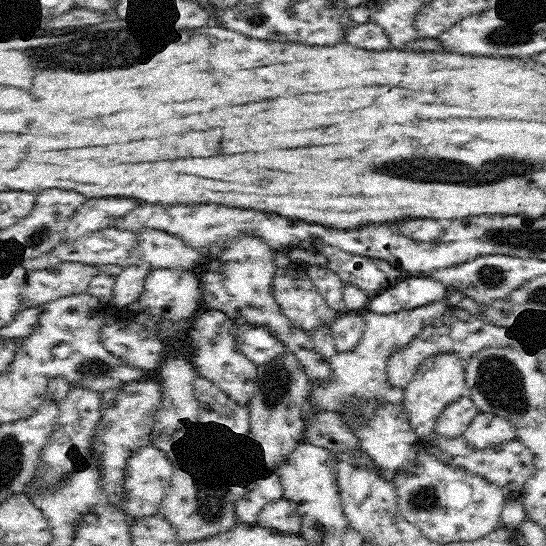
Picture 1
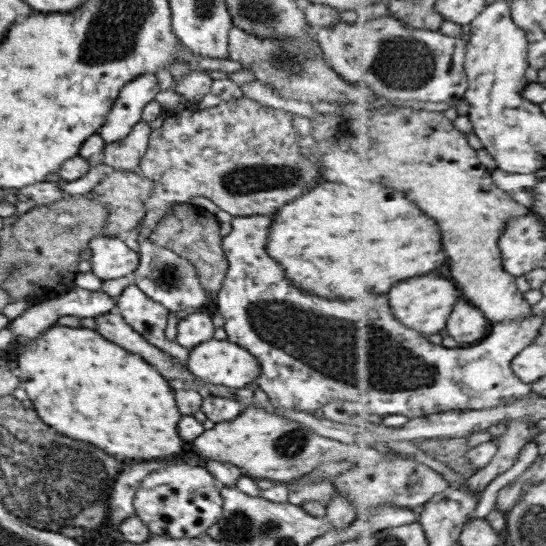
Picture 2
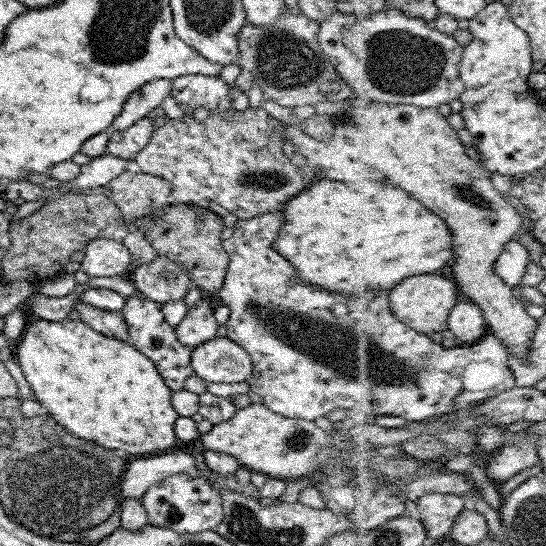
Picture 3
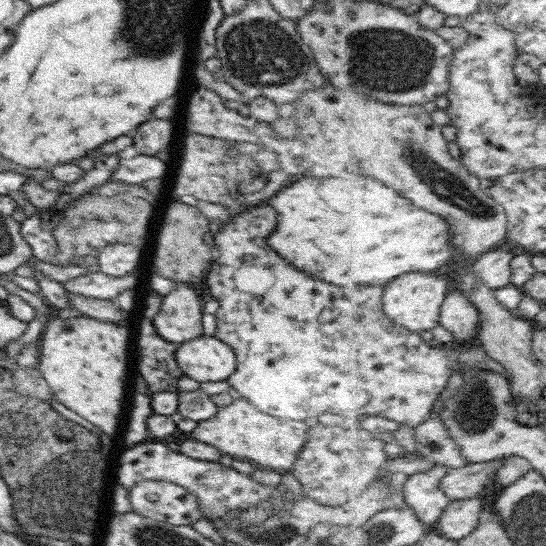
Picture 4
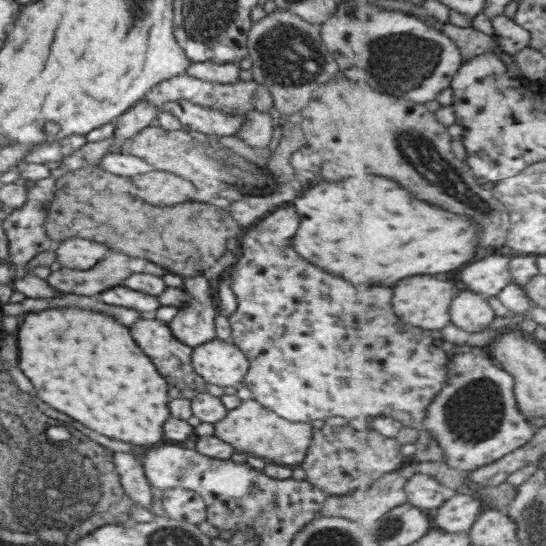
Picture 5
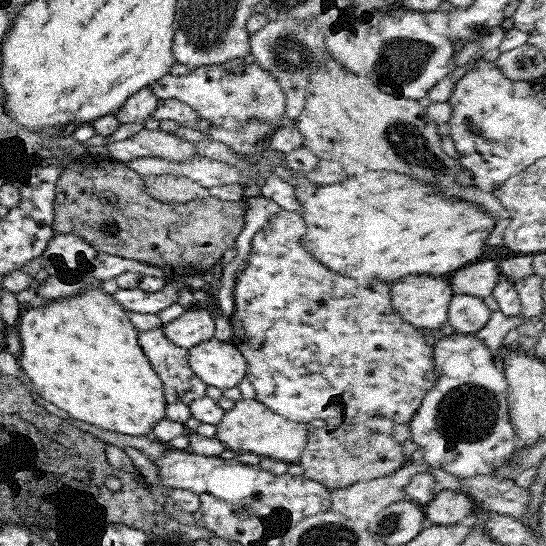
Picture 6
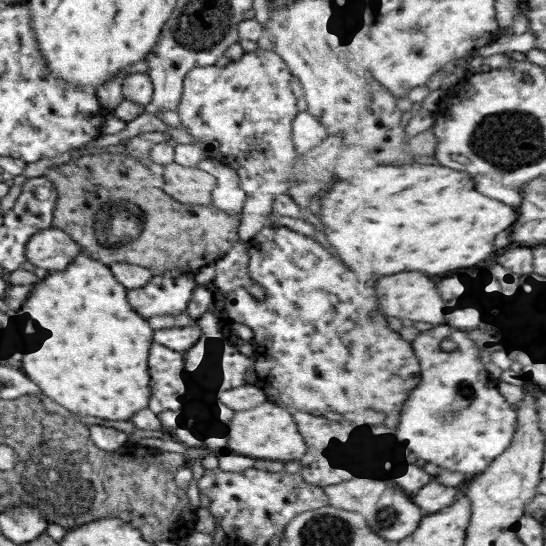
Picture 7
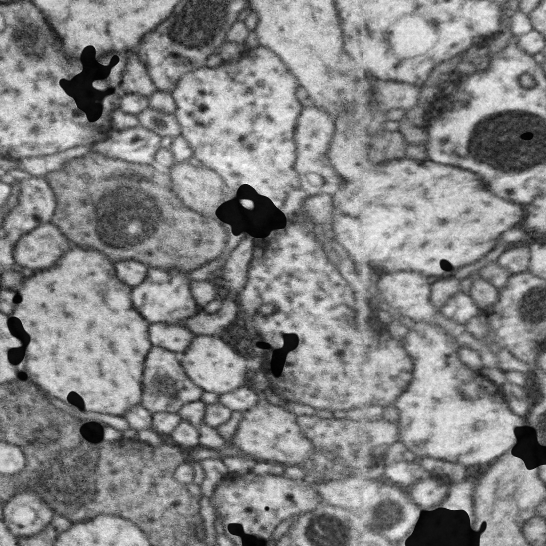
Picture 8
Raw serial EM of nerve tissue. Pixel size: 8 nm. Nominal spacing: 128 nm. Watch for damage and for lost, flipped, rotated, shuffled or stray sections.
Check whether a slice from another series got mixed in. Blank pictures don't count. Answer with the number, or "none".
1

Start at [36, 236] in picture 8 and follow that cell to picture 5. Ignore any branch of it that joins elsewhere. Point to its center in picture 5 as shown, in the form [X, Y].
[75, 254]

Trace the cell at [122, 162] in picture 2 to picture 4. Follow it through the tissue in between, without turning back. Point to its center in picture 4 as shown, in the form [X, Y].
[155, 135]

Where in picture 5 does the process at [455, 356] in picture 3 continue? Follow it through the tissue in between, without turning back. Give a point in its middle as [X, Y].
[290, 316]

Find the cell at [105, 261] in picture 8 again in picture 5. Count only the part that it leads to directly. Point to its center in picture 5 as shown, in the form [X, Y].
[82, 363]

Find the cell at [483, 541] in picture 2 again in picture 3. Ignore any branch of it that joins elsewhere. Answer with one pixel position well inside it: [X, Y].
[472, 528]

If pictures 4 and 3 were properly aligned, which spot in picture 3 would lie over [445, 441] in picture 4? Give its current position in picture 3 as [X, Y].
[452, 442]

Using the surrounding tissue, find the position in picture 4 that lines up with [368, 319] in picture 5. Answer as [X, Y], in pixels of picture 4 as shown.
[357, 317]

